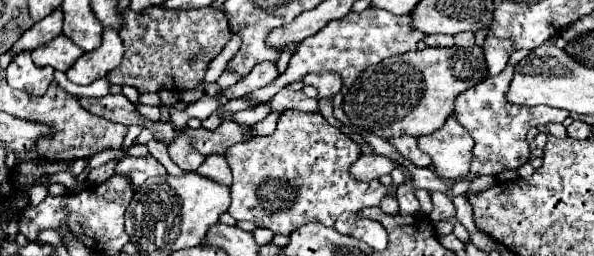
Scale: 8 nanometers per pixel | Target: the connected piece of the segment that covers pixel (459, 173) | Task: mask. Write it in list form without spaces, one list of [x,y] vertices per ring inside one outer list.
[[[450,117],[442,129],[418,137],[418,147],[432,157],[432,165],[442,179],[464,179],[470,173],[474,139]]]

